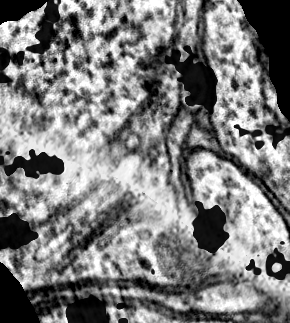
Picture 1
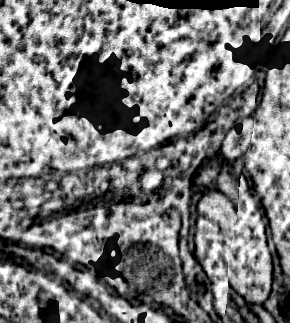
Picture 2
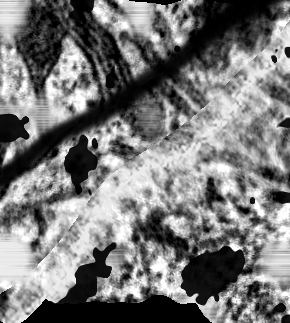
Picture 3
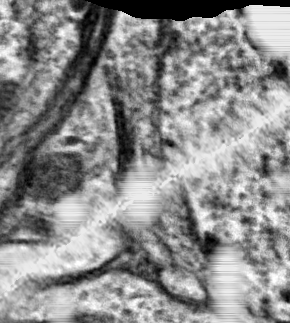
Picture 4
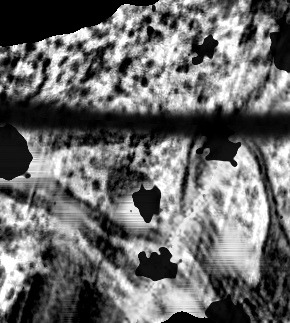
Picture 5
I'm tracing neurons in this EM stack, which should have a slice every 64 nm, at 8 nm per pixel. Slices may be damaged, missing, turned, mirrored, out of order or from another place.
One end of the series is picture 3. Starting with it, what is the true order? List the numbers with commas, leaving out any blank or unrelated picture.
3, 5, 4, 1, 2

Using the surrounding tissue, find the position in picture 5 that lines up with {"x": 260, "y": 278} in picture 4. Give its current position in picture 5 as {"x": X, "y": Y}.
{"x": 233, "y": 67}

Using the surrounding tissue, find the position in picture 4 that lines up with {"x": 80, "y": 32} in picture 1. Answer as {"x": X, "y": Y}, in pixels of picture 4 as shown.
{"x": 289, "y": 212}

